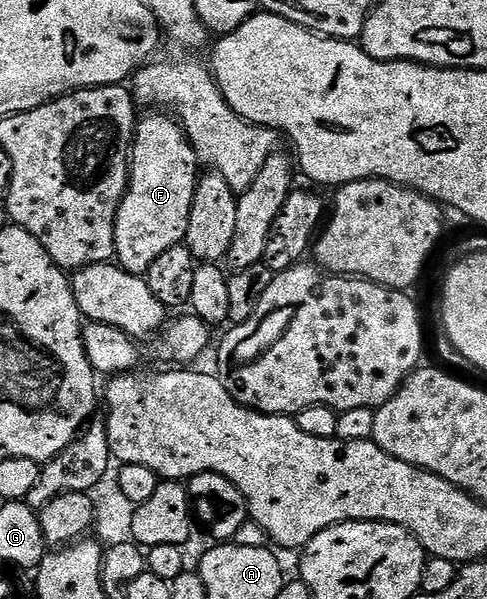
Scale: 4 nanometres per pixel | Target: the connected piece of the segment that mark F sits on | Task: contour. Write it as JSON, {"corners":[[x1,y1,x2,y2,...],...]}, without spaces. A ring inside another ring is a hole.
{"corners":[[147,113,144,119,142,116,138,120,135,144,131,146,131,177,115,218,115,259,118,266,131,275,146,276,149,265,153,265,165,249,173,249,186,240,193,193,200,171,197,153,178,119,167,113]]}

